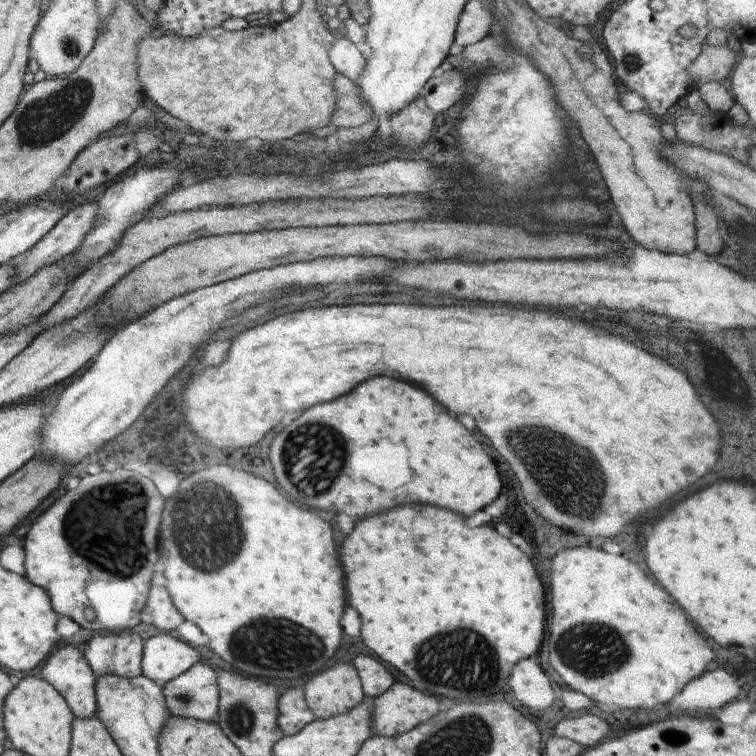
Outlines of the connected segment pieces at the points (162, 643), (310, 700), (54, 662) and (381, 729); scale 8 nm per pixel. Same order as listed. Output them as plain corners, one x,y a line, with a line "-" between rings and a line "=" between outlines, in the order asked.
161,633
143,642
142,675
163,687
197,664
200,657
196,648
=
336,664
316,673
304,686
308,709
316,719
345,714
366,698
354,664
=
67,644
48,656
42,667
41,677
64,697
75,718
90,718
96,712
96,678
82,649
=
393,683
387,692
371,700
371,734
382,737
398,737
417,725
431,720
440,711
439,700
436,696
424,694
408,686
408,684

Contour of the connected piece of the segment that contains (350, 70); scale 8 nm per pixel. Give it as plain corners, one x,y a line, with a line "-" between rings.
344,34
338,35
329,50
329,59
338,73
356,82
366,62
360,50

